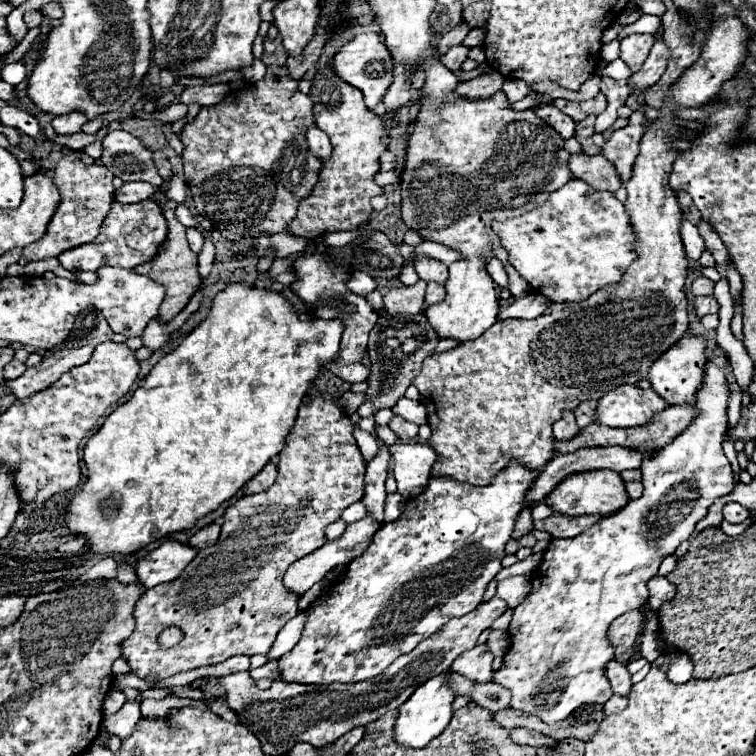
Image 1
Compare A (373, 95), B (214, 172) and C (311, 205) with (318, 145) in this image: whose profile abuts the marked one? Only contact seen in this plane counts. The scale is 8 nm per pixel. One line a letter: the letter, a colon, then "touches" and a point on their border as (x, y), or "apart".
A: apart
B: touches (308, 144)
C: touches (329, 140)

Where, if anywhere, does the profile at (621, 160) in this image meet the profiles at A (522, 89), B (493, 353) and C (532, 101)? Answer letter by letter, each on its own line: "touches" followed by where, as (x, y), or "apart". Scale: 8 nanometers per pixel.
A: apart
B: touches (635, 157)
C: apart

